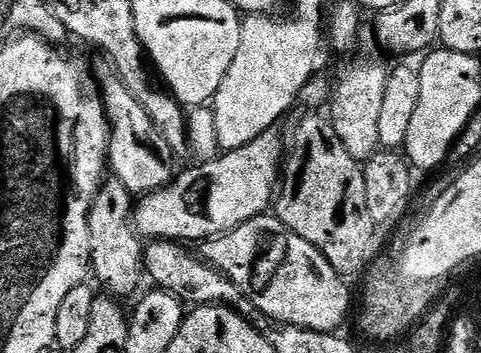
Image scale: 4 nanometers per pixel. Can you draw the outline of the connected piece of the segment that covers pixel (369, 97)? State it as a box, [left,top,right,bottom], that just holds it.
[330,60,389,162]

